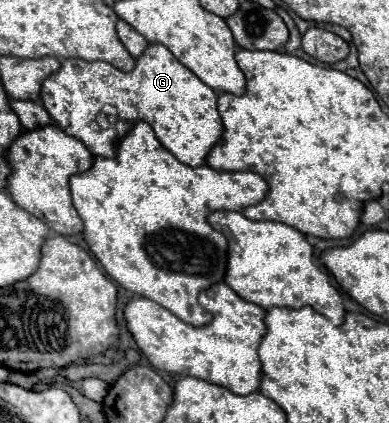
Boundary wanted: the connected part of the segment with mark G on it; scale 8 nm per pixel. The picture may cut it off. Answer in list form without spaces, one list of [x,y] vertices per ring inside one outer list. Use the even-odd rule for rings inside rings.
[[[149,44],[147,48],[145,48],[145,52],[137,58],[137,62],[135,62],[135,68],[131,70],[131,72],[121,72],[121,70],[117,70],[115,66],[111,66],[111,64],[107,64],[107,62],[85,62],[85,60],[81,60],[81,58],[65,58],[63,62],[61,62],[61,68],[57,70],[57,72],[53,72],[45,82],[43,82],[43,86],[41,86],[41,104],[45,106],[45,110],[49,112],[49,116],[53,118],[53,122],[61,128],[61,130],[65,130],[69,136],[73,136],[73,138],[77,138],[77,140],[81,140],[87,148],[89,148],[89,152],[93,154],[93,156],[105,156],[105,158],[111,158],[113,154],[115,154],[115,148],[117,148],[117,142],[131,130],[131,126],[137,122],[137,120],[145,120],[147,124],[151,124],[153,126],[153,130],[155,130],[155,136],[157,136],[157,140],[179,160],[179,162],[183,162],[183,164],[187,164],[187,166],[201,166],[201,164],[205,164],[205,156],[207,156],[207,152],[213,148],[213,144],[215,144],[215,140],[219,140],[219,136],[223,134],[223,124],[221,124],[221,116],[217,114],[217,96],[215,96],[215,92],[213,92],[213,88],[209,88],[207,84],[203,84],[189,68],[185,68],[163,44]],[[107,106],[111,106],[113,110],[111,112],[107,112],[105,108]]]

